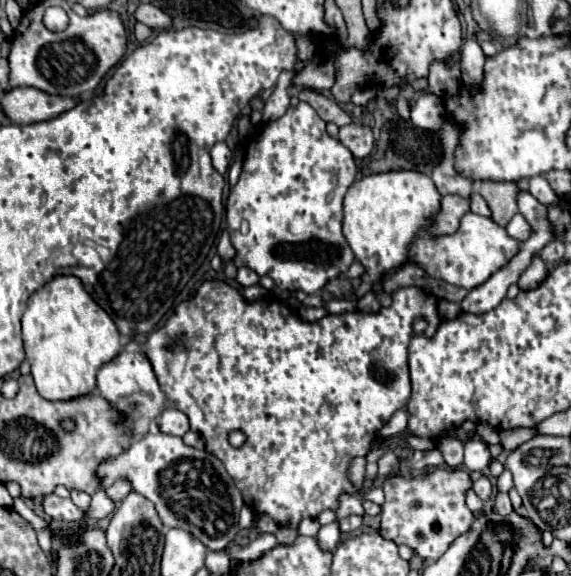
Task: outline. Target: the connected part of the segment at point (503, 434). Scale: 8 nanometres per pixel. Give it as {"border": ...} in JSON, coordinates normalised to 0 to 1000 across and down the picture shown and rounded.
{"border":[[[907,741],[907,745],[876,748],[876,773],[879,773],[883,783],[900,783],[904,776],[911,776],[921,766],[928,766],[939,755],[942,755],[939,741]]]}

